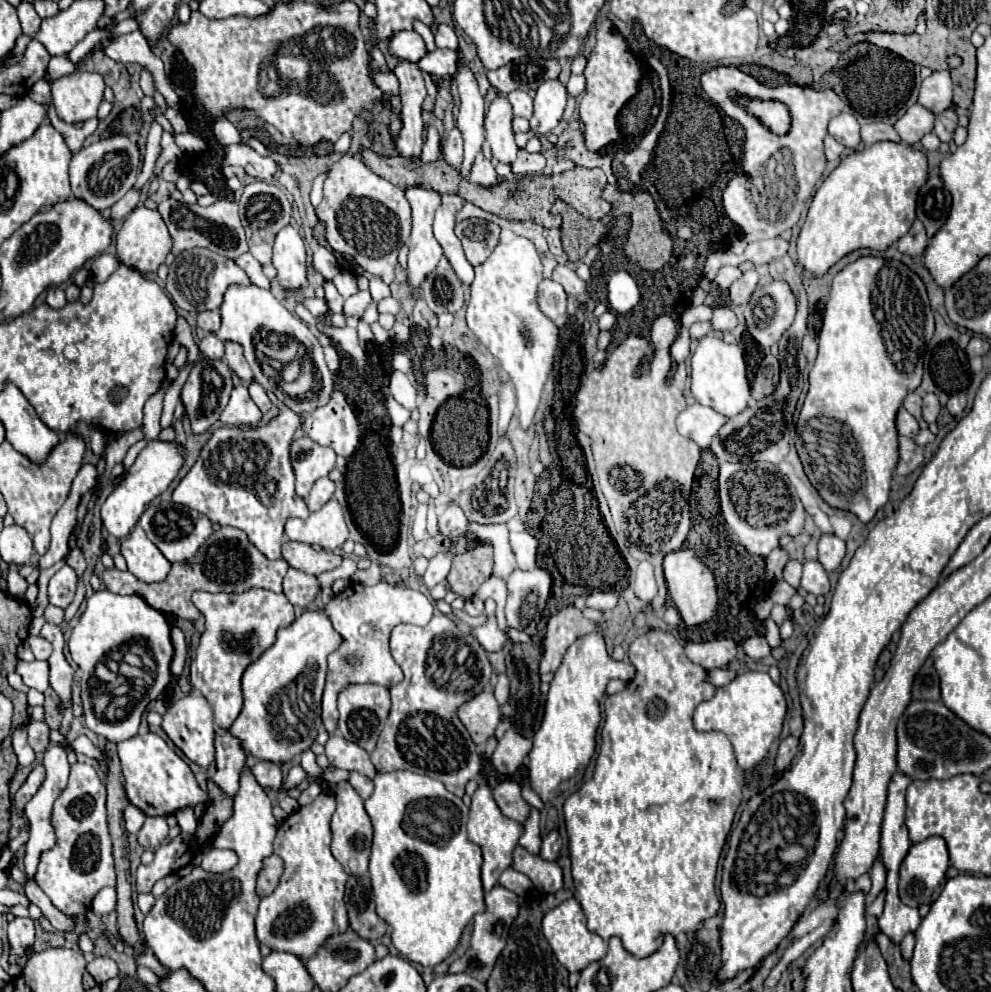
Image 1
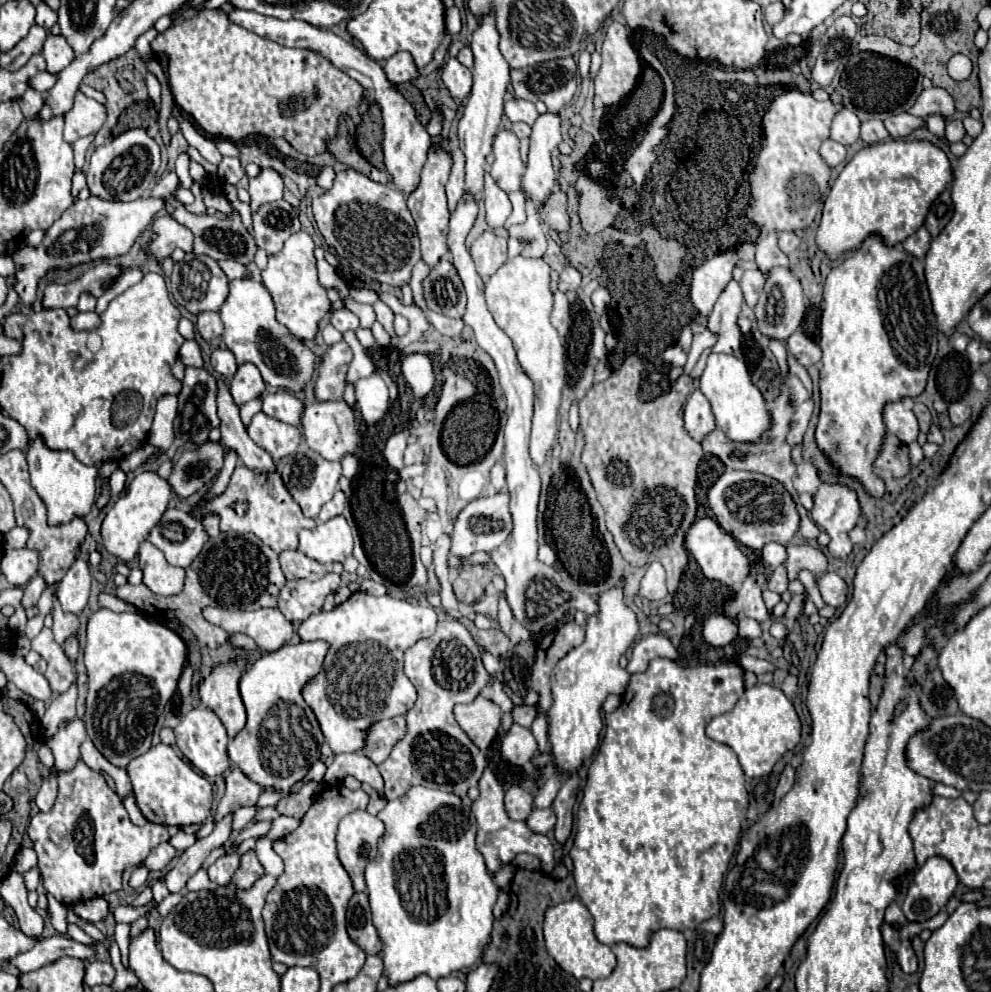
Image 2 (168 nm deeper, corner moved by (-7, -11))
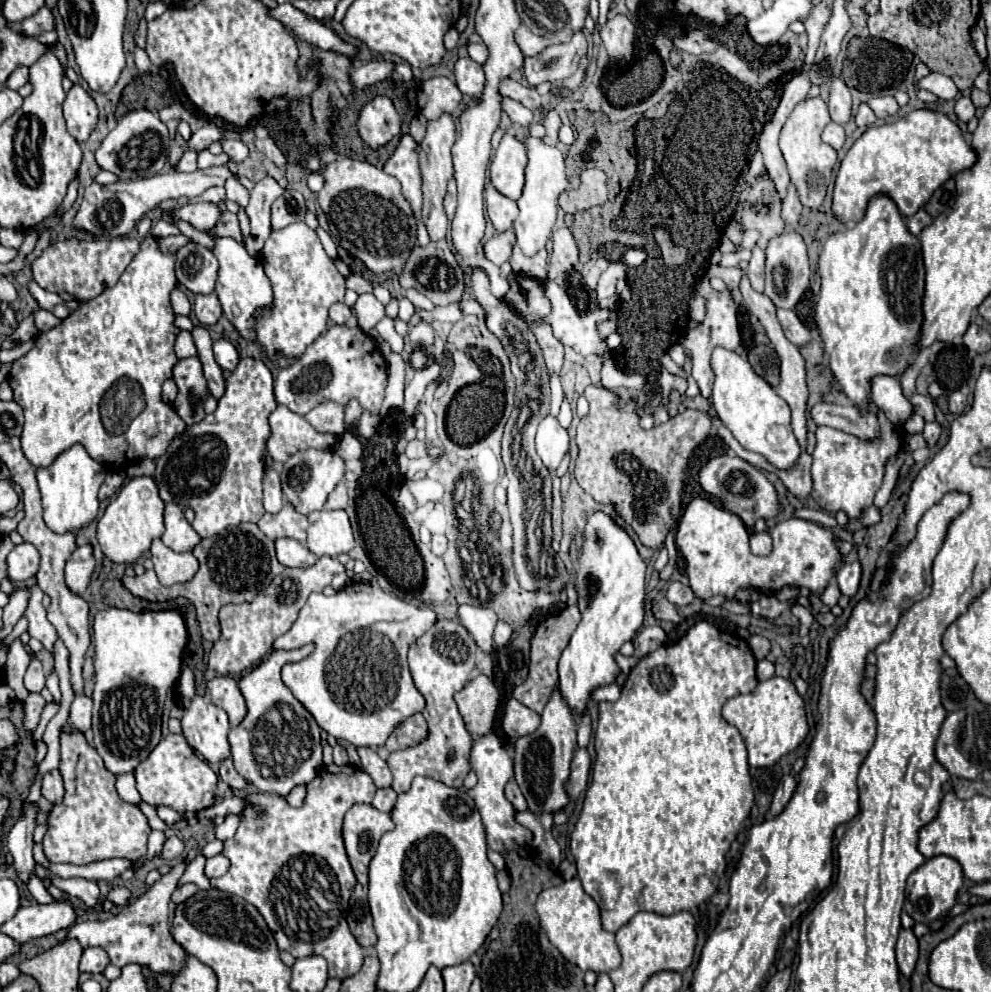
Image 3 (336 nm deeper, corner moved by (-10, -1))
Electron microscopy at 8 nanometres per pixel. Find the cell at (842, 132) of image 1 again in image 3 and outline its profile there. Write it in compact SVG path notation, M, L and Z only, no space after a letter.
M835 79L831 85L829 113L831 113L831 119L839 125L845 125L853 115L853 99L851 99L849 87L841 79Z

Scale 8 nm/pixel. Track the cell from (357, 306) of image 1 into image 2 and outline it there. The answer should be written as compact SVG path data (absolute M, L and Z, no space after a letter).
M346 309L334 311L332 317L330 317L330 323L342 333L348 331L348 329L358 329L358 317L352 311L346 311Z

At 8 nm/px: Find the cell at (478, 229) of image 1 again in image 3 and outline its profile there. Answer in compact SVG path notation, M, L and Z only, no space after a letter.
M511 229L503 231L503 233L495 233L485 245L485 257L495 263L495 265L501 265L505 263L509 257L511 257L511 249L513 249L513 243L515 243L515 233Z

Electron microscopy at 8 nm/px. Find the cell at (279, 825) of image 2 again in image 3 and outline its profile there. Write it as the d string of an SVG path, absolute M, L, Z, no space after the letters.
M223 853L207 859L207 865L205 865L205 875L207 877L221 877L227 871L229 871L229 859Z

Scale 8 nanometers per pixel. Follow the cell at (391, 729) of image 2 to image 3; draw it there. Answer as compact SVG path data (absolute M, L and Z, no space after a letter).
M415 713L395 727L395 731L389 735L389 739L383 745L383 753L385 751L393 753L405 747L413 747L419 741L423 741L425 735L427 735L427 721L423 719L421 713Z

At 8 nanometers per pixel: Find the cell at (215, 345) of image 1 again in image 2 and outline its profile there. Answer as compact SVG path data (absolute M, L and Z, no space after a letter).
M216 349L210 357L210 363L212 363L214 371L220 373L222 377L226 377L226 379L230 379L238 369L236 359L234 359L232 351L228 351L228 349Z

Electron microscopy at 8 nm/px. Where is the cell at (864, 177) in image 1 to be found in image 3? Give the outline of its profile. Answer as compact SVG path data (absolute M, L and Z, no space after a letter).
M911 111L907 117L881 127L869 127L847 151L841 161L835 191L833 215L841 223L857 223L863 219L869 201L877 195L893 199L903 217L915 215L947 179L969 169L975 153L965 143L961 129L939 111Z

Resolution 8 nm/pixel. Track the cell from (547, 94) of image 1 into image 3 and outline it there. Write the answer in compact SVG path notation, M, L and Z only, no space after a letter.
M527 139L527 155L529 163L525 169L525 187L523 195L517 199L519 215L513 223L513 231L517 235L517 245L525 255L535 255L543 249L553 233L555 217L557 217L557 199L567 189L565 161L559 149L547 145L543 139Z

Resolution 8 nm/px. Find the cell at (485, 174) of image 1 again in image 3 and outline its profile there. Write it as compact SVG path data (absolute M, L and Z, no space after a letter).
M493 183L485 187L485 203L487 203L487 213L491 223L495 225L497 231L507 231L511 223L515 221L515 215L519 213L517 203L503 193L499 193Z

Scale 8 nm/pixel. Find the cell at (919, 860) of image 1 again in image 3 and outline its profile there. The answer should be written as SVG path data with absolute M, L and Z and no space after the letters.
M947 855L931 857L919 869L915 869L907 879L905 911L919 923L933 923L953 907L961 883L963 883L963 869L955 859Z

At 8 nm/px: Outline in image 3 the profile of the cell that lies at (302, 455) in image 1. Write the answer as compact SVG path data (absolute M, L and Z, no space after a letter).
M303 449L291 455L283 469L281 469L281 485L283 495L287 501L303 515L309 515L311 511L317 511L325 505L327 495L337 487L345 473L345 463L335 451L319 451L319 449Z

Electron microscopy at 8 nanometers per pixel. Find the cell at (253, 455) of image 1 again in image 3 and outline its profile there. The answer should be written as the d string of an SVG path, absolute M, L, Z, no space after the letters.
M285 503L279 513L265 513L257 525L273 541L279 537L291 537L305 543L305 531L309 527L309 519L297 513L291 503Z

